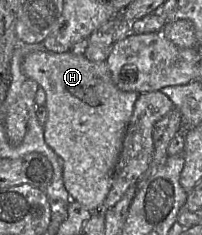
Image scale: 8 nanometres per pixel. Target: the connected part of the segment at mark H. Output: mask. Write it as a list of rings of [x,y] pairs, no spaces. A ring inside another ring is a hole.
[[[37,50],[27,54],[22,61],[24,75],[34,80],[46,93],[45,106],[48,118],[43,126],[44,138],[48,146],[62,161],[63,182],[71,200],[75,200],[88,210],[103,210],[122,150],[127,125],[133,114],[138,92],[123,91],[112,80],[106,62],[92,62],[84,55],[75,55],[71,51],[52,53]]]

